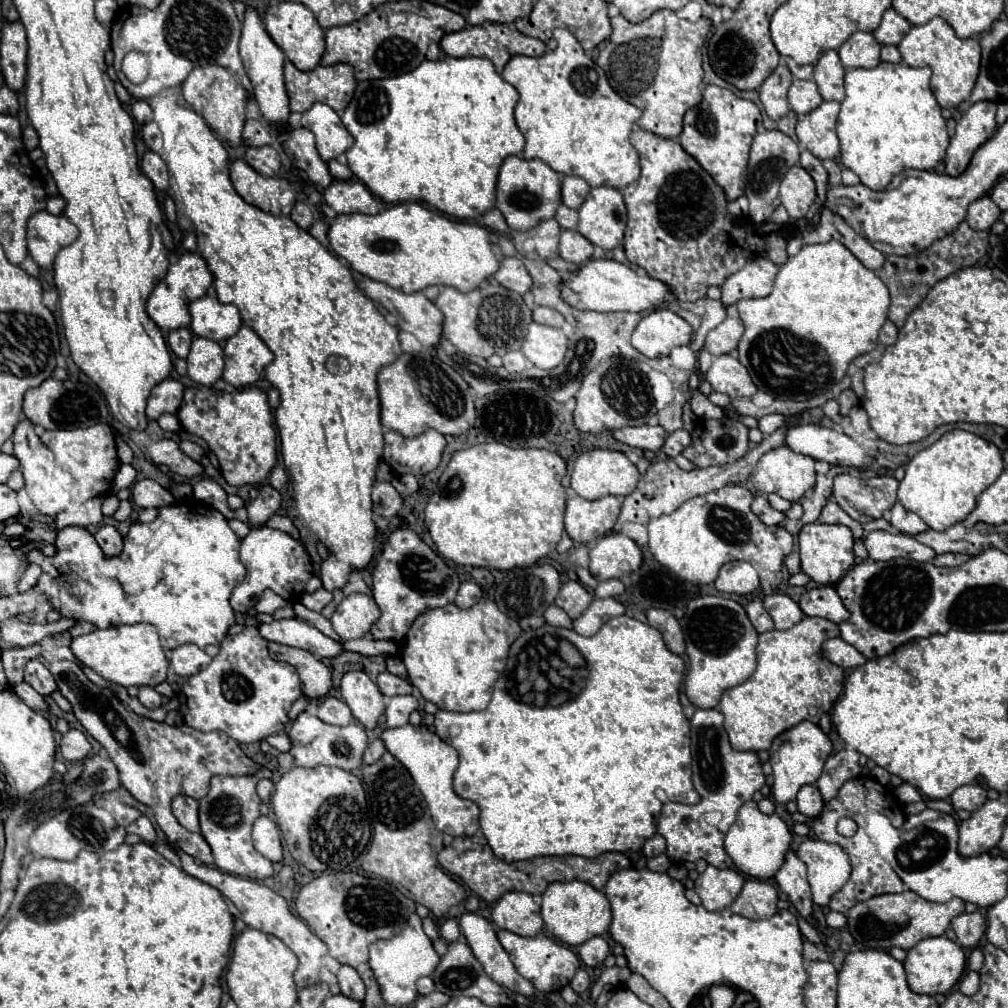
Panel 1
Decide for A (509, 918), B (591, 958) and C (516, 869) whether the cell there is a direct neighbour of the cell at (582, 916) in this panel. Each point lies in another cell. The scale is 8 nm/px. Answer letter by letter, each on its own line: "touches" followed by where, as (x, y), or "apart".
A: touches (541, 915)
B: touches (589, 938)
C: touches (570, 881)

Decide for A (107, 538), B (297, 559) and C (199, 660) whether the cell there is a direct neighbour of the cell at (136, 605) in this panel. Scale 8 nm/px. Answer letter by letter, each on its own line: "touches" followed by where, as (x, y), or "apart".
A: touches (101, 548)
B: touches (242, 581)
C: touches (187, 643)

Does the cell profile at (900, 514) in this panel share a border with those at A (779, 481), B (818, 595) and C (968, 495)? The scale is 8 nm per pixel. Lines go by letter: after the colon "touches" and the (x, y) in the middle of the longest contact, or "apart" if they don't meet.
A: apart
B: apart
C: touches (914, 512)

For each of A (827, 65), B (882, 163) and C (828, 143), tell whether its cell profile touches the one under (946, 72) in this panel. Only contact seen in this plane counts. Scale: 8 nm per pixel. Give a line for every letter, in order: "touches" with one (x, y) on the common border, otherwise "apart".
A: apart
B: touches (929, 80)
C: apart

